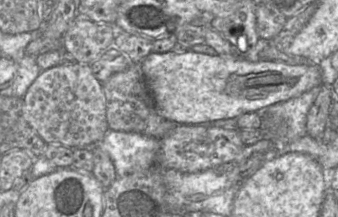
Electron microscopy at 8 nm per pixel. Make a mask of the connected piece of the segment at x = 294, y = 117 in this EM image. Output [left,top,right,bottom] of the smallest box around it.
[263,86,320,142]

